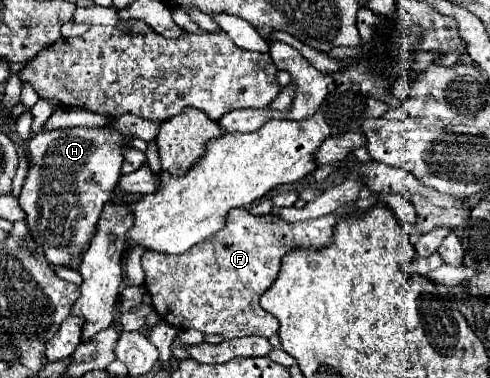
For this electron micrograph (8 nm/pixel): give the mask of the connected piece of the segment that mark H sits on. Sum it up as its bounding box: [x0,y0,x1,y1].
[18,128,134,268]

